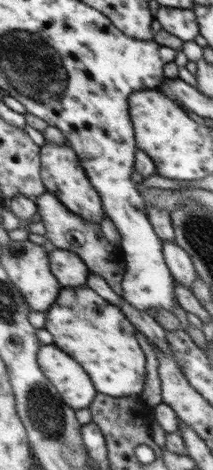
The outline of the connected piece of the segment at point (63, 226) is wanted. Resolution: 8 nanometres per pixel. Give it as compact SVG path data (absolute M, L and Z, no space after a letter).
M46 191L35 201L41 215L41 221L46 228L48 245L66 251L77 253L78 257L88 266L90 272L97 273L119 295L123 294L122 280L126 269L123 249L116 248L103 236L101 226L89 220L82 219L72 213L54 194Z

